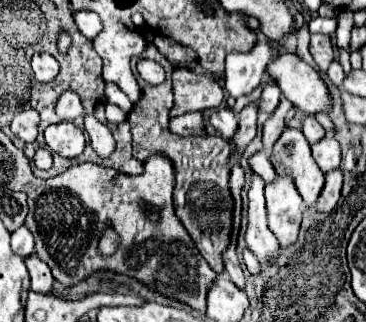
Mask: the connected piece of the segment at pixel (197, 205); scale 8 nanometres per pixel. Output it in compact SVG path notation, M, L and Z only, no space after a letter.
M152 41L146 43L144 57L150 57L158 61L164 71L166 71L166 81L162 85L150 87L144 83L138 75L138 85L142 87L142 97L134 105L134 109L128 113L130 121L130 131L132 131L132 145L134 145L134 157L136 159L148 159L156 153L164 153L172 165L174 165L174 177L176 177L176 187L174 187L174 207L176 215L194 239L198 251L202 257L208 261L208 265L220 273L224 269L222 263L222 253L228 247L230 239L230 229L232 229L232 199L228 191L228 175L230 175L230 141L222 139L220 135L188 135L188 137L178 137L168 129L170 121L170 109L172 109L172 81L170 75L174 67L158 53L156 45Z

